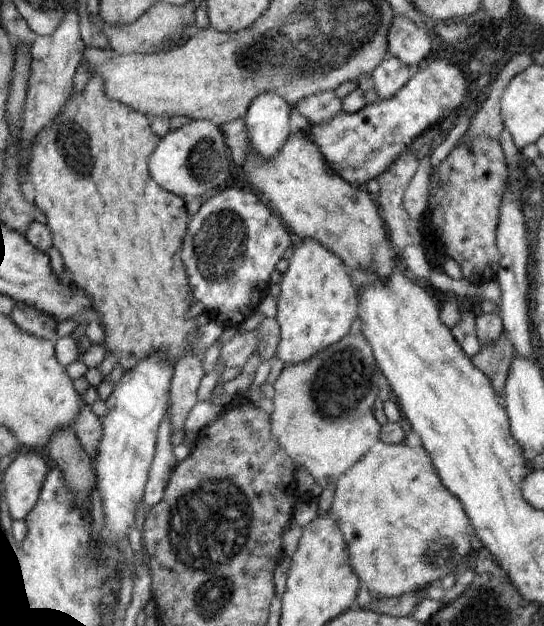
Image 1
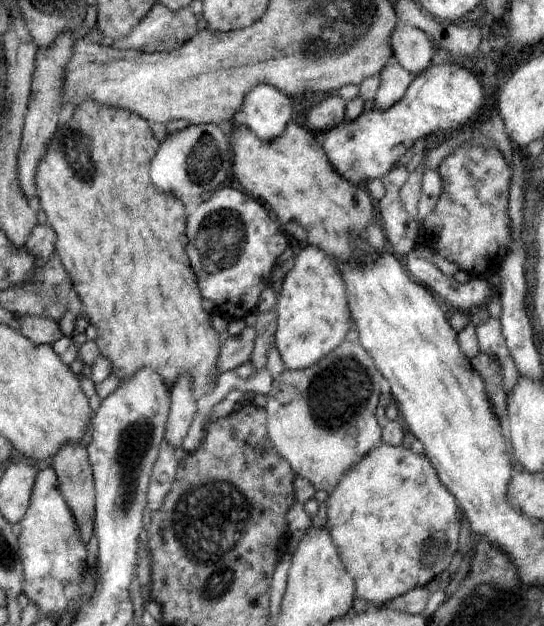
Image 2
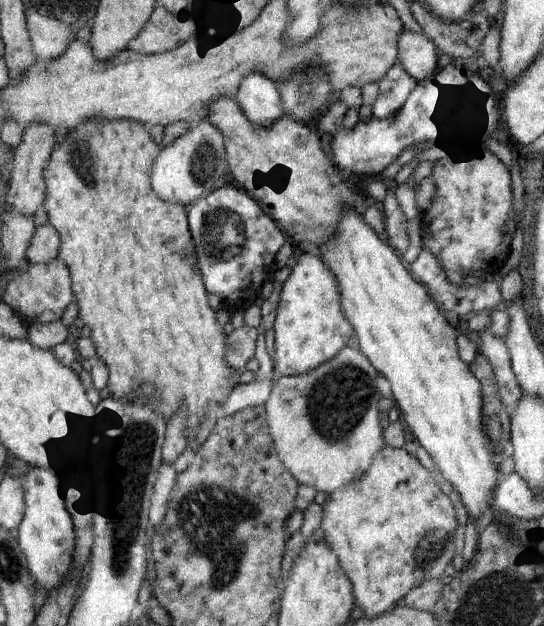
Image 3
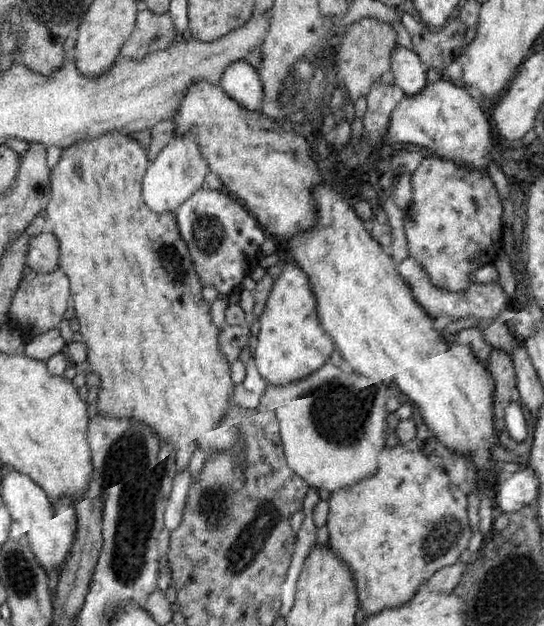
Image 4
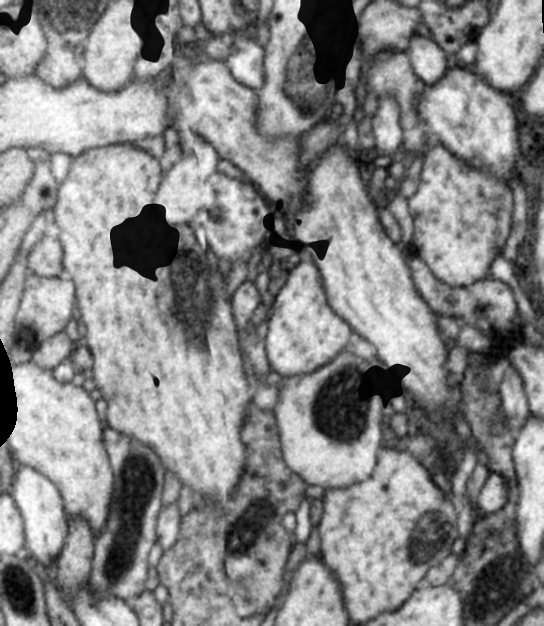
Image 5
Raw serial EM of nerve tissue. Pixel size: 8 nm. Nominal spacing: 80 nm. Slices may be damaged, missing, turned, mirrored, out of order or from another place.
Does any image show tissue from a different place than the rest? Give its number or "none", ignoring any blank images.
none

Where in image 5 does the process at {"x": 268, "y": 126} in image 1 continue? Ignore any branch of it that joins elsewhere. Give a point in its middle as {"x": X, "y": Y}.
{"x": 246, "y": 61}

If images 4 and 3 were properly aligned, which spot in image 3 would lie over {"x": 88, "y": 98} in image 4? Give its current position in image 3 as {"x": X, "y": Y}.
{"x": 98, "y": 94}

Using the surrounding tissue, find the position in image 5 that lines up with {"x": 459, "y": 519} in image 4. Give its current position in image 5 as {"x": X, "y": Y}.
{"x": 445, "y": 517}

